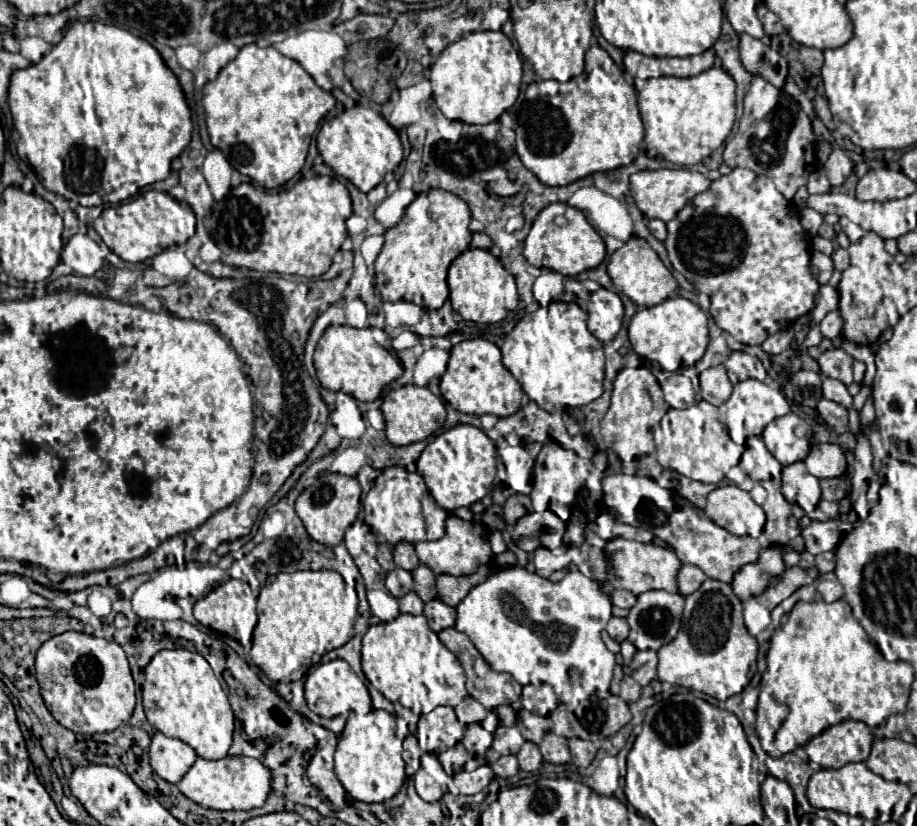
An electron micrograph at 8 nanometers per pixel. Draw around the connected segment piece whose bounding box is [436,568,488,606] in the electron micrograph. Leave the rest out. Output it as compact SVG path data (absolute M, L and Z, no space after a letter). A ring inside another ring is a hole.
M478 568L474 574L468 576L450 576L450 574L442 574L436 580L438 586L438 596L440 600L444 600L448 606L458 606L460 600L464 600L464 596L482 582L482 578L488 576L488 568Z

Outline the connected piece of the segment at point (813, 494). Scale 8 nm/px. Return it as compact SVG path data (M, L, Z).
M794 462L782 468L782 494L808 514L820 502L820 480L808 474L804 462Z

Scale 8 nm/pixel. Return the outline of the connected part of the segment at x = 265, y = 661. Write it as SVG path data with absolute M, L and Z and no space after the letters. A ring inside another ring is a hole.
M329 570L280 572L268 576L258 594L258 624L252 634L252 662L274 682L304 678L322 654L352 638L358 598L347 598L344 578Z

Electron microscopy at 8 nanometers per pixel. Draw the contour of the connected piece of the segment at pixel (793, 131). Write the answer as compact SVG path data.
M754 76L750 90L744 96L744 114L738 124L738 132L724 148L724 164L730 168L750 168L756 174L764 174L774 180L776 188L792 200L794 192L808 182L808 158L814 156L816 138L810 118L800 104L784 90L766 82L762 76Z

